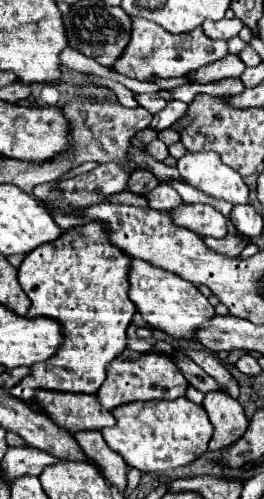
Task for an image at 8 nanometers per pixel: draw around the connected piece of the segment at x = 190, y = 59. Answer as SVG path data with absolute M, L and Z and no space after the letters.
M130 17L132 21L132 35L128 47L122 51L120 59L112 65L112 69L120 75L140 79L140 81L152 81L156 77L170 79L170 77L182 77L186 73L198 71L200 67L214 63L228 55L226 41L214 41L204 35L204 31L198 27L188 33L172 35L164 27L142 19L142 17Z

